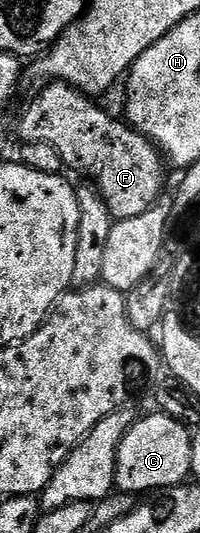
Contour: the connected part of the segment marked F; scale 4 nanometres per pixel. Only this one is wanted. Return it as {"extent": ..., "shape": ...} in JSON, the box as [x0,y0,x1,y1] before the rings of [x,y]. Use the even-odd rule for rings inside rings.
{"extent":[20,81,166,220],"shape":[[[55,81],[49,82],[44,85],[44,88],[33,97],[28,103],[28,108],[20,115],[20,135],[21,140],[24,143],[45,143],[50,145],[58,153],[61,164],[65,168],[69,167],[72,171],[77,171],[80,175],[85,175],[85,180],[90,181],[91,186],[96,188],[97,193],[102,197],[102,201],[106,201],[106,209],[112,214],[113,220],[117,219],[129,219],[130,217],[138,217],[138,213],[146,213],[146,209],[150,209],[154,204],[161,202],[162,196],[160,195],[164,191],[164,167],[166,168],[166,159],[162,154],[159,147],[156,146],[152,140],[147,139],[143,133],[136,130],[135,127],[129,125],[123,118],[115,119],[112,115],[107,115],[102,108],[99,107],[99,102],[93,101],[84,95],[83,92],[76,90],[76,88],[71,87],[68,83],[57,83]]]}

